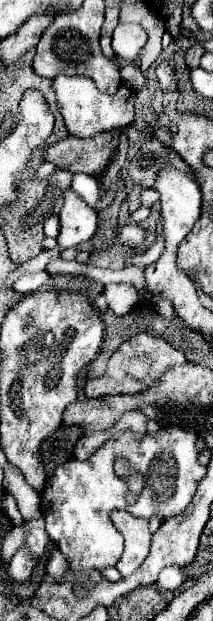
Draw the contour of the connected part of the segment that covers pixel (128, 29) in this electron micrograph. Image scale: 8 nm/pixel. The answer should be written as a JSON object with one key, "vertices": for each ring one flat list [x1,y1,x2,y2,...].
{"vertices":[[119,23,113,31,113,51,119,59,137,63,145,43,147,33,139,23]]}

